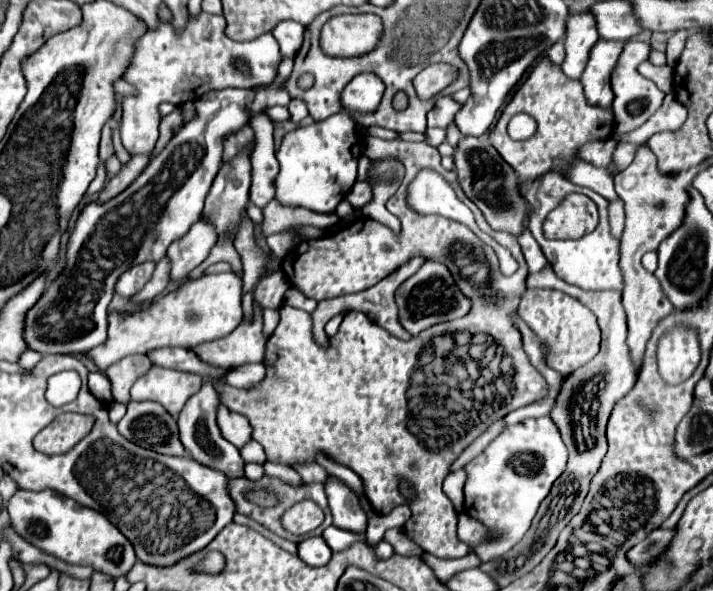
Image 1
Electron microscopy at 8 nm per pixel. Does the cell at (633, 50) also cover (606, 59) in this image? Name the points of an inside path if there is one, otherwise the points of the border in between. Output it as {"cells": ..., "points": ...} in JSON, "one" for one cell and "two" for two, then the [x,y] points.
{"cells":"two","points":[[611,110],[615,97],[614,91],[612,91],[611,74],[614,71],[614,67],[618,65],[620,53],[624,49],[625,42]]}

